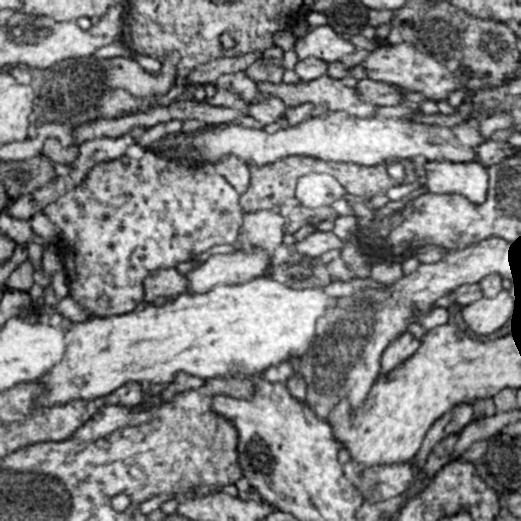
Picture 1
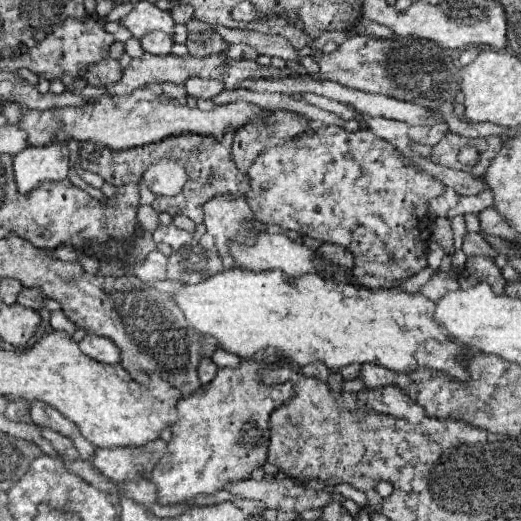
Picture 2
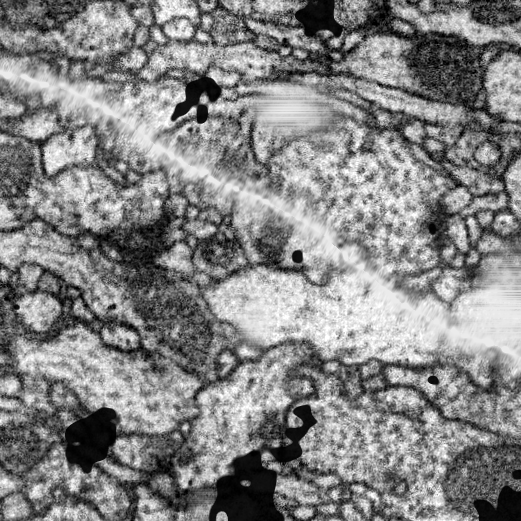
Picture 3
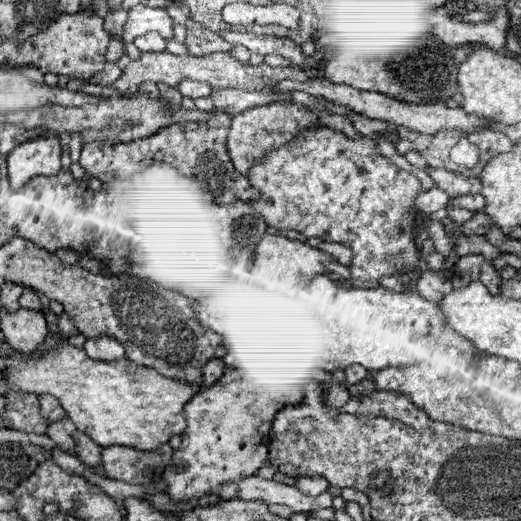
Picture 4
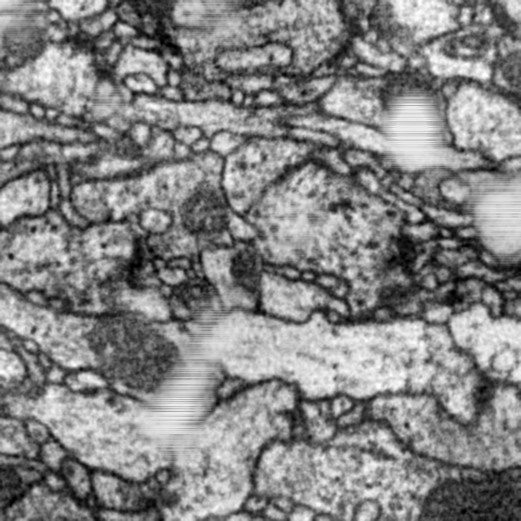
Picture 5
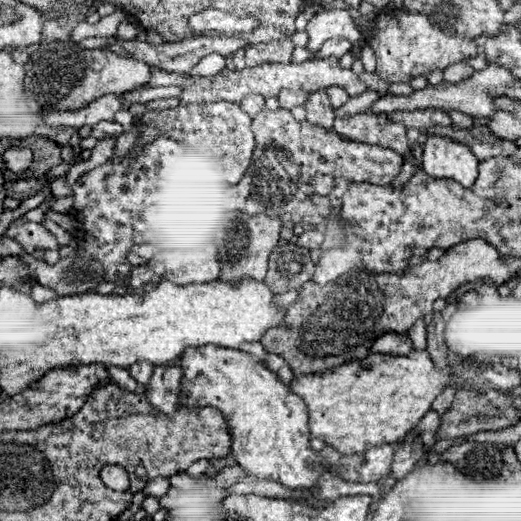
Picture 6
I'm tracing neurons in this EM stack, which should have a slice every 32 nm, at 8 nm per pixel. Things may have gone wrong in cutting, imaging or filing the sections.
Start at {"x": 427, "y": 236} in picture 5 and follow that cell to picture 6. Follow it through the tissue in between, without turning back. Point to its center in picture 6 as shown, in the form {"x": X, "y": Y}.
{"x": 63, "y": 205}

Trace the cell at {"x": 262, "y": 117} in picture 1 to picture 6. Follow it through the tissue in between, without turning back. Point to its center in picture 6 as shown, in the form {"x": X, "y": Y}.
{"x": 288, "y": 99}

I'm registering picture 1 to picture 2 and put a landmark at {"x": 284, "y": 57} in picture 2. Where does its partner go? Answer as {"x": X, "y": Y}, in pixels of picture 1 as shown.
{"x": 193, "y": 87}

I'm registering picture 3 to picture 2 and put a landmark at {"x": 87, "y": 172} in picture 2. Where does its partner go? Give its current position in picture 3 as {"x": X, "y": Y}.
{"x": 115, "y": 160}

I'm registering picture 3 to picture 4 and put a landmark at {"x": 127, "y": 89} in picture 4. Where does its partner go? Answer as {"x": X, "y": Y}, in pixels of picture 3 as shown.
{"x": 154, "y": 77}

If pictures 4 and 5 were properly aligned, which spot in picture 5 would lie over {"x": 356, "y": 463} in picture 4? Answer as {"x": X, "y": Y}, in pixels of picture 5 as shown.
{"x": 344, "y": 495}

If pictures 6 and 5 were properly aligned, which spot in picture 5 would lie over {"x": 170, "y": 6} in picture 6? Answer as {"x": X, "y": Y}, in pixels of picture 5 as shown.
{"x": 308, "y": 38}

